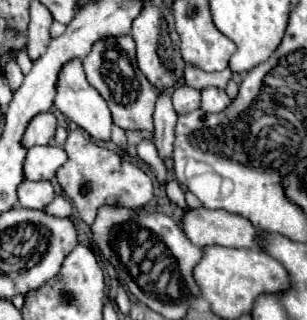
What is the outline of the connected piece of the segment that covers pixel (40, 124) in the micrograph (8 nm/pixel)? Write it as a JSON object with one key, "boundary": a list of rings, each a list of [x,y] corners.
{"boundary":[[[42,112],[34,116],[34,120],[26,128],[22,144],[26,144],[26,148],[36,146],[36,144],[48,144],[54,138],[56,126],[58,126],[58,120],[52,112]]]}

